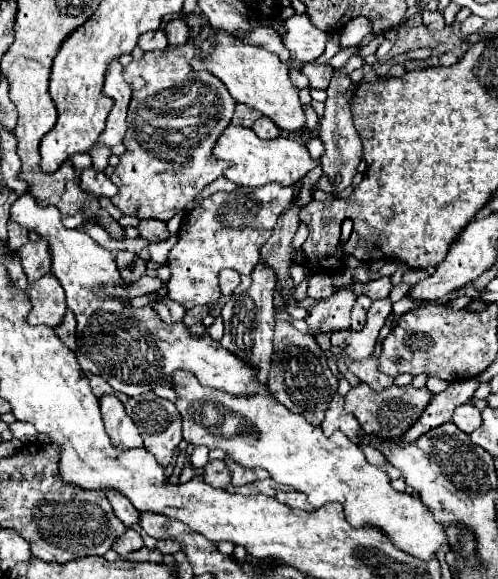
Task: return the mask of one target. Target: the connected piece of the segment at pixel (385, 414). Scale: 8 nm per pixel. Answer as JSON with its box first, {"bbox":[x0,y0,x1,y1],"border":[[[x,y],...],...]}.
{"bbox":[344,383,432,441],"border":[[[360,383],[358,387],[350,389],[350,393],[346,397],[344,411],[352,413],[358,419],[358,423],[366,435],[376,435],[376,437],[388,441],[388,439],[400,437],[402,433],[406,433],[414,425],[414,421],[418,421],[418,417],[426,409],[430,397],[432,397],[432,393],[426,387],[414,389],[412,385],[406,385],[406,387],[392,385],[382,393],[374,393],[374,391],[370,391],[368,385]]]}

